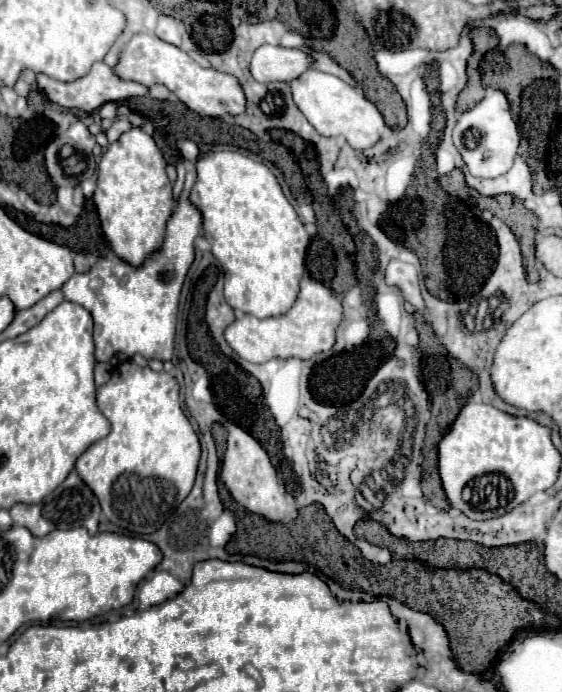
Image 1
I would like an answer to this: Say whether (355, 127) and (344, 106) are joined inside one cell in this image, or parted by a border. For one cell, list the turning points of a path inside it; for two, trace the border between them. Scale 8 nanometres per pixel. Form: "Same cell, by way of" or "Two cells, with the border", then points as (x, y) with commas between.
Same cell, by way of (354, 116)

